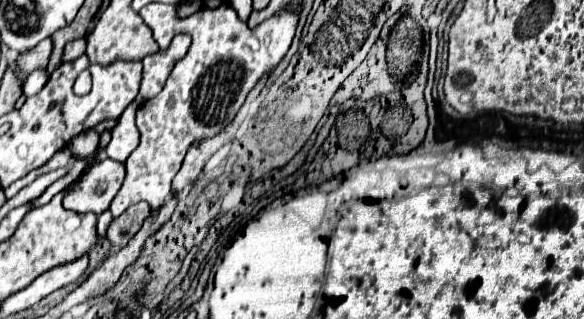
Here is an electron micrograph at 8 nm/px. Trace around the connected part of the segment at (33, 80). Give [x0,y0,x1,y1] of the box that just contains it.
[23,70,49,97]

